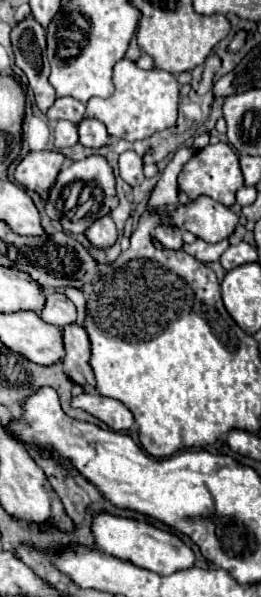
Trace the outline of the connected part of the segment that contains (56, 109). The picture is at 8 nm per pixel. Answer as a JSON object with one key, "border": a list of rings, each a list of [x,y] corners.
{"border":[[[60,97],[48,109],[48,119],[56,119],[56,121],[66,119],[66,121],[72,121],[74,125],[78,125],[86,119],[86,107],[84,107],[84,103],[72,99],[72,97]]]}

